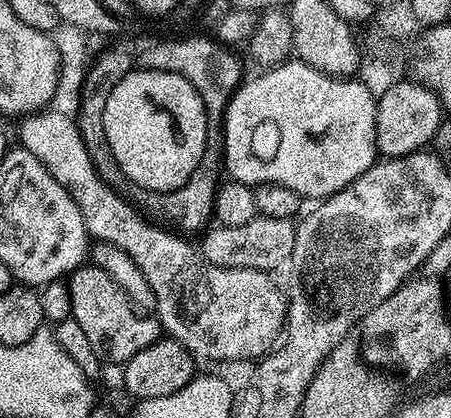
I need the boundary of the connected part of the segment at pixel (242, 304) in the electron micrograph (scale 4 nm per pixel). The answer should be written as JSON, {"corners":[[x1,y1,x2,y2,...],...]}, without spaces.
{"corners":[[44,108,20,121,23,122,19,126,22,149,33,152,45,164,49,176,73,196,88,235,94,241,117,246,139,266,155,294,155,314,160,327,201,360,235,362,264,357,284,333,289,305,285,294,283,298,275,287,271,279,274,277,266,270,213,265,203,259,196,247,185,242,184,237,151,223,101,180,97,168,93,168,93,160,89,160,89,152,85,152,78,121,72,115,70,118,51,109,55,108]]}

